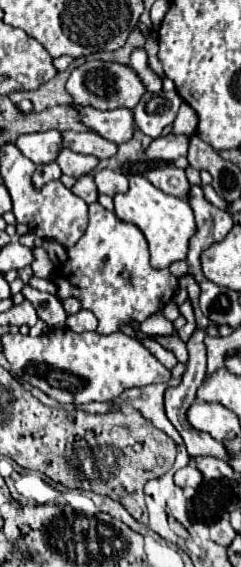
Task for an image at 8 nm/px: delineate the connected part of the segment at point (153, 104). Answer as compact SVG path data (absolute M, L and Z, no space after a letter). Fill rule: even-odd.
M163 90L161 94L145 92L141 102L133 108L133 114L137 128L143 134L151 138L159 138L161 130L173 124L177 110L179 110L179 94L175 90L173 92Z

